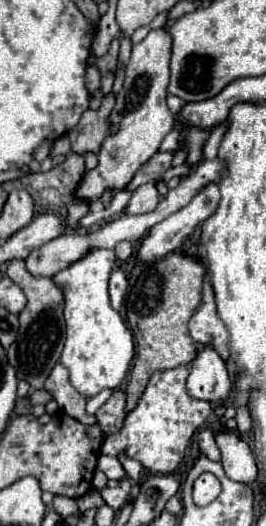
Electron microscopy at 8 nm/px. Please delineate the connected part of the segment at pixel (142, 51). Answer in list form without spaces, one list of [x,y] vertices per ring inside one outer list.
[[[156,29],[150,31],[146,35],[144,41],[140,41],[138,45],[134,45],[132,49],[132,57],[128,61],[126,67],[126,79],[124,79],[124,87],[122,91],[116,95],[116,105],[110,113],[110,125],[118,125],[118,131],[112,135],[106,135],[100,151],[98,151],[98,165],[90,171],[84,173],[84,177],[78,181],[76,185],[76,199],[84,201],[84,203],[92,203],[96,199],[100,199],[106,191],[116,193],[122,191],[134,177],[134,173],[158,151],[162,139],[172,131],[174,127],[174,115],[166,105],[166,87],[168,87],[168,79],[170,79],[170,71],[168,71],[168,63],[170,63],[170,49],[172,49],[172,39],[168,35],[166,29]]]

